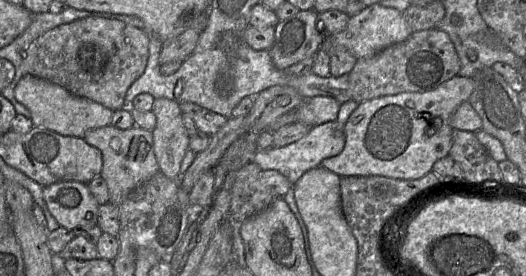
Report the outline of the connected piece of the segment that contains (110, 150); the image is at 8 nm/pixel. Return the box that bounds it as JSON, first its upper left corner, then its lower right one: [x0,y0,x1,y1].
[83,125,159,205]

